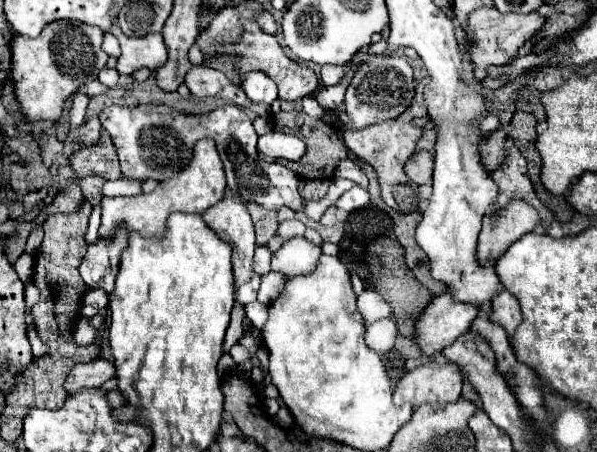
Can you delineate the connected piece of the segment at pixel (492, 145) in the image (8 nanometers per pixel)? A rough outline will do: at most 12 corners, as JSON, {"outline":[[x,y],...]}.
{"outline":[[490,133],[480,143],[480,163],[498,169],[506,157],[506,133]]}

